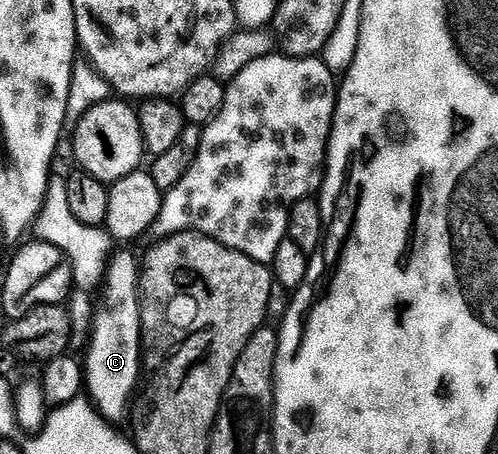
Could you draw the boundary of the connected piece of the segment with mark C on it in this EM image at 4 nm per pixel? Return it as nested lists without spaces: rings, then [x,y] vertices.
[[[113,259],[110,270],[120,276],[105,285],[104,305],[96,312],[92,346],[88,350],[88,362],[86,360],[86,392],[97,411],[106,420],[116,422],[123,412],[125,415],[129,411],[130,399],[142,374],[142,341],[137,265]]]

